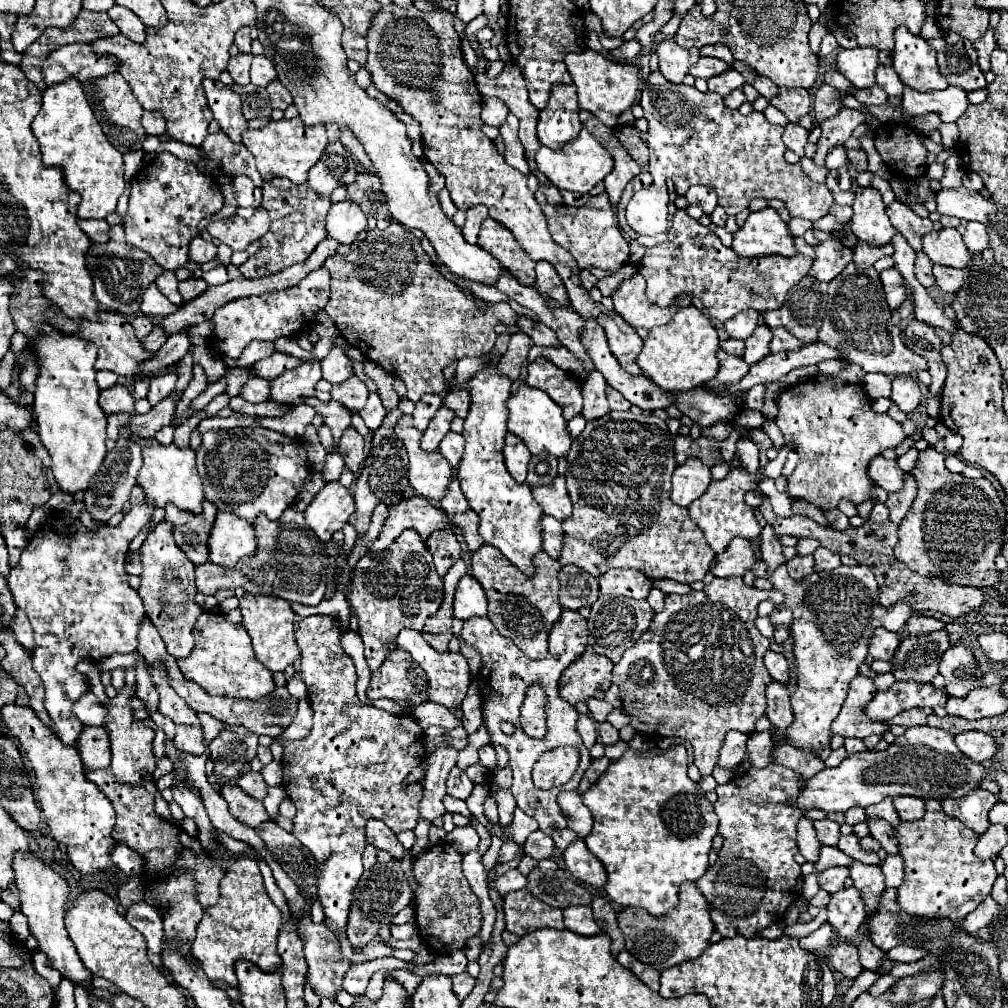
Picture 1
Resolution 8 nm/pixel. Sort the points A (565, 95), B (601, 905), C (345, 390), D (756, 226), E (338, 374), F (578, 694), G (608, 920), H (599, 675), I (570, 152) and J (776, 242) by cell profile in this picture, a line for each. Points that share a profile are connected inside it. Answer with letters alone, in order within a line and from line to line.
A
B G
C
D J
E
F H
I

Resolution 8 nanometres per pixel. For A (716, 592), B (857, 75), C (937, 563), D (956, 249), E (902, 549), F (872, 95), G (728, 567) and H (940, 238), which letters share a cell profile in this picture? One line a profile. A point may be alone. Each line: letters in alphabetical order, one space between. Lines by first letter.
A
B
C E
D H
F
G

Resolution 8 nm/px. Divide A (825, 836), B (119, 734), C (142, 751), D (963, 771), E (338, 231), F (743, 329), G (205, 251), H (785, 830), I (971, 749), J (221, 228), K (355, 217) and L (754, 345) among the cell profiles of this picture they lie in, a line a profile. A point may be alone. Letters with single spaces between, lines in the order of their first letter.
A
B C
D
E K
F
G
H
I
J
L

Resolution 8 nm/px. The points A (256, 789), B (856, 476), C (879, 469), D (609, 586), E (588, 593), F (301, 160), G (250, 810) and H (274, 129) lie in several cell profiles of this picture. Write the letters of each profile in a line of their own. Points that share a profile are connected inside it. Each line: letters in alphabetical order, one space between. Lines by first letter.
A
B
C
D
E
F H
G

